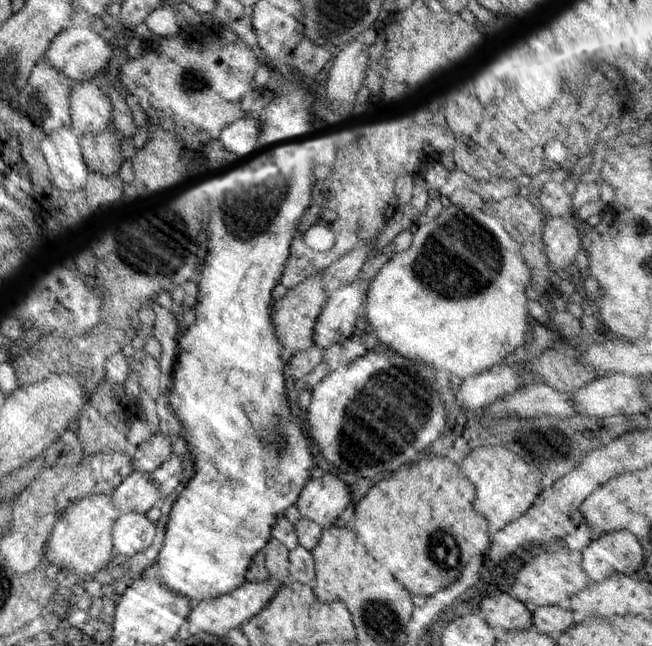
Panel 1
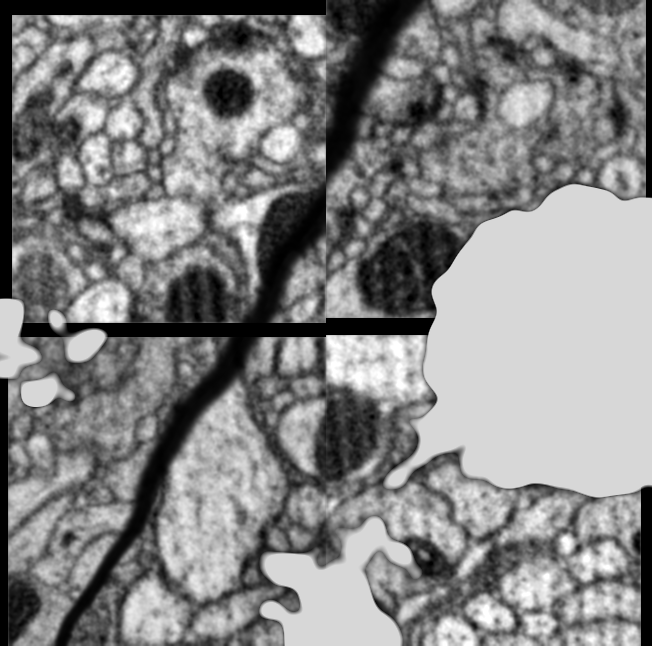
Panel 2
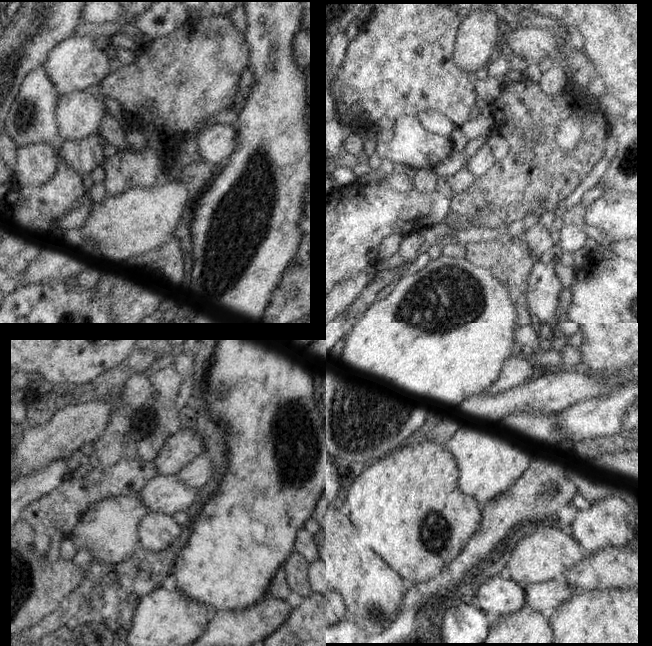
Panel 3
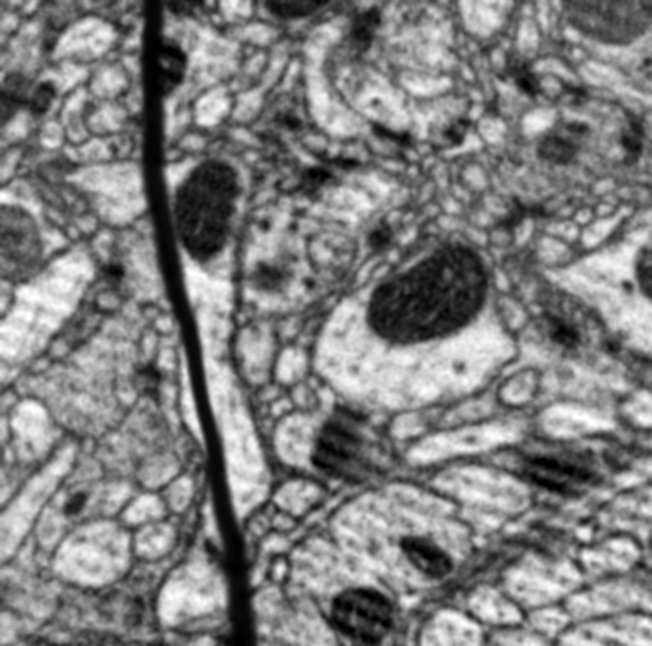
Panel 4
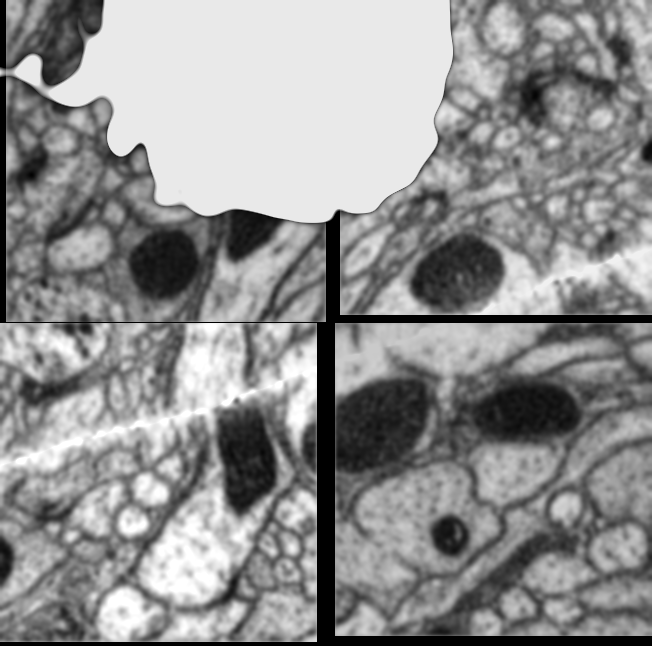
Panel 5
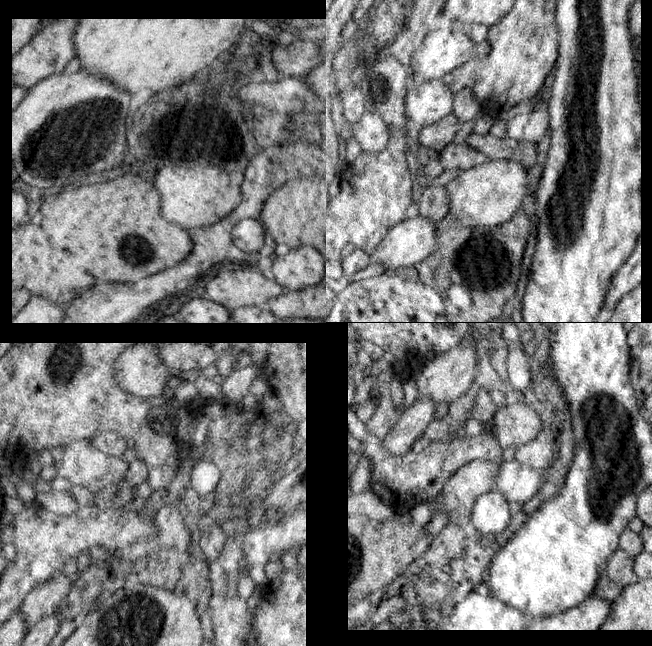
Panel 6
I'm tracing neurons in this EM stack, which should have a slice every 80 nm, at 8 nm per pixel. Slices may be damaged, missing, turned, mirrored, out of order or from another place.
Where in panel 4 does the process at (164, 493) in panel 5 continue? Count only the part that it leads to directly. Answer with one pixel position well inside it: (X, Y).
(145, 508)

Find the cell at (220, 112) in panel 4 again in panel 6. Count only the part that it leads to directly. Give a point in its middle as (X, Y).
(533, 127)

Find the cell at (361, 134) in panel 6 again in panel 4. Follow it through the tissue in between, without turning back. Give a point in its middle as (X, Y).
(72, 116)

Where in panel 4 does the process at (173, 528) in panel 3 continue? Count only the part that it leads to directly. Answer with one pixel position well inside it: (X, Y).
(155, 541)

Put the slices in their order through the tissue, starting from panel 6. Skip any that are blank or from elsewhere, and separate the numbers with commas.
6, 5, 3, 1, 2, 4

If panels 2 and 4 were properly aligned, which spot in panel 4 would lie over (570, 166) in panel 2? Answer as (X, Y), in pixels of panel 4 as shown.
(579, 179)

